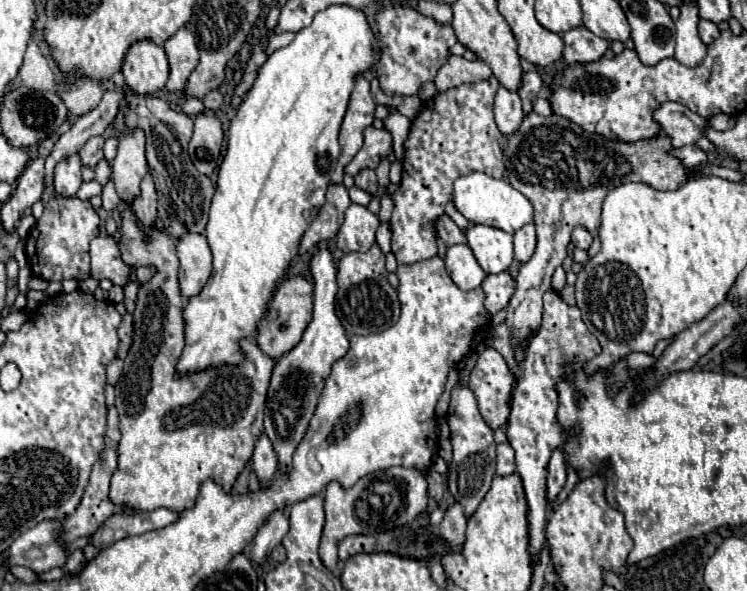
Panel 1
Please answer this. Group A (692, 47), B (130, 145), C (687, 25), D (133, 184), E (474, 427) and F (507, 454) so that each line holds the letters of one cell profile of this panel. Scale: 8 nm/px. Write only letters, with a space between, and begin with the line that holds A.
A C
B D
E
F

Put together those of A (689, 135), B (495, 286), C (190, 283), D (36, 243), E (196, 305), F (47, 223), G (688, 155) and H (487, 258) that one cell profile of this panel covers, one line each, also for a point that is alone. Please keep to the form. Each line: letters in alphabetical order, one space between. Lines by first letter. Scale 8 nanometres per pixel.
A
B
C
D F
E
G
H

